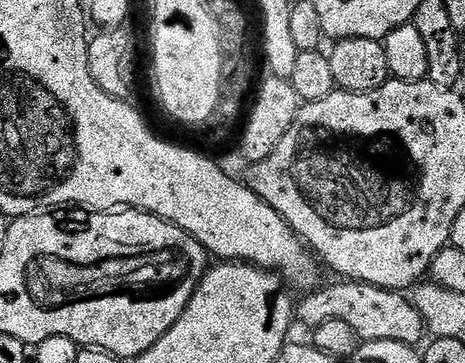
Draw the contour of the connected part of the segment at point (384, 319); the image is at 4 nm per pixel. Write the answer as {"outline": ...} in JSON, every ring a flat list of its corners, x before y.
{"outline":[[344,280,328,284,309,291,304,301,298,304,298,320,314,330,322,326,330,318,338,318,354,326,354,334,358,334,361,341,402,342,413,346,419,345,419,340,426,336,422,314,412,305,411,299,404,292,391,292,389,288,379,288,373,284,359,284,357,280]]}

